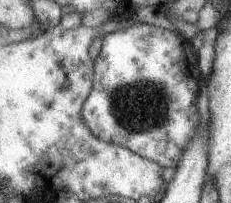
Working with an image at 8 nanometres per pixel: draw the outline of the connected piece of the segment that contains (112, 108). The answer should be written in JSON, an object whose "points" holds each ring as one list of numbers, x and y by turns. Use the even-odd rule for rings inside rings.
{"points":[[129,19,129,22,127,27,101,38,99,55,93,60,95,77,92,89,83,105,84,124,99,141,120,145,154,161,161,168,173,169,197,131,196,97,202,78,197,67,197,55,190,41,178,32,135,20]]}

